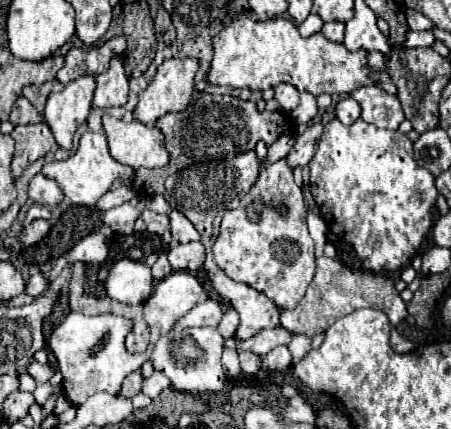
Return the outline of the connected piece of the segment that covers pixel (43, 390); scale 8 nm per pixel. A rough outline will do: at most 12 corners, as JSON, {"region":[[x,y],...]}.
{"region":[[43,383],[33,391],[39,405],[59,391],[59,385]]}

